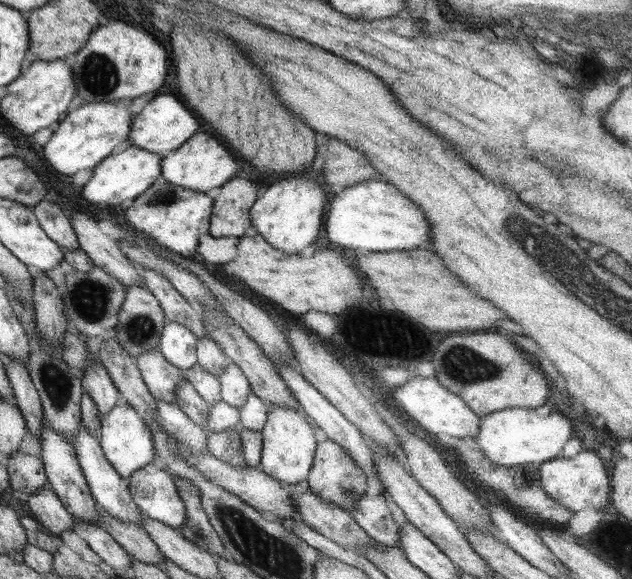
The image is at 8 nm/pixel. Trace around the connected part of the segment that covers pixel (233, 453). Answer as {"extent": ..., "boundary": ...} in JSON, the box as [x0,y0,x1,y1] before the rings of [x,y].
{"extent":[206,424,249,468],"boundary":[[[241,424],[224,430],[223,432],[207,432],[206,448],[219,460],[236,466],[237,468],[249,467],[243,456],[242,440],[240,439]]]}

